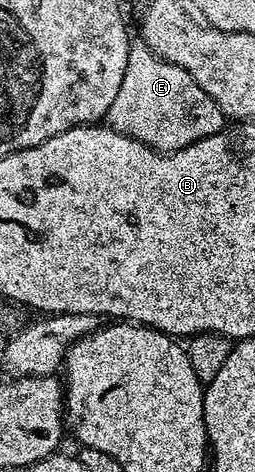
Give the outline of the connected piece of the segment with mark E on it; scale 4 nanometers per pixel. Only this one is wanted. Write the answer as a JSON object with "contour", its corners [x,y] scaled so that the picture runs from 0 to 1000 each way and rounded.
{"contour":[[[518,95],[502,104],[494,163],[478,163],[478,180],[447,203],[447,222],[431,222],[416,261],[439,275],[514,294],[537,294],[557,307],[655,324],[710,320],[729,316],[729,307],[761,307],[792,299],[792,290],[824,290],[839,282],[875,278],[886,267],[886,246],[824,206],[824,197],[796,193],[761,172],[761,163],[729,155],[729,146],[647,125],[624,125],[580,100]]]}

